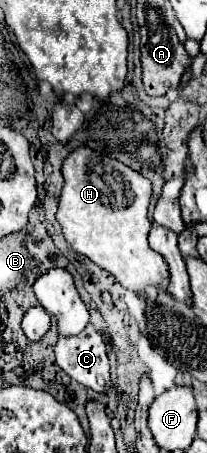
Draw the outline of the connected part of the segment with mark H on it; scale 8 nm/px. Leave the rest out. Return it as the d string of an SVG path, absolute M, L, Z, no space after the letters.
M85 145L65 157L61 175L63 189L59 195L57 221L71 249L109 271L125 289L141 293L145 287L159 287L167 275L167 263L147 243L151 229L147 217L151 181L125 163Z

